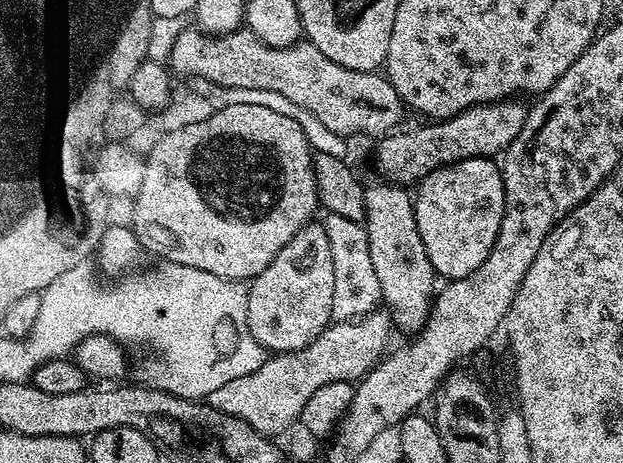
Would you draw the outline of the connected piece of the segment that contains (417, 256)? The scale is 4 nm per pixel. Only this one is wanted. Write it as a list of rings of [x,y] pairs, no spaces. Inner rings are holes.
[[[378,183],[374,188],[367,188],[364,226],[381,302],[385,305],[389,320],[402,332],[416,335],[424,327],[432,308],[436,274],[430,257],[426,257],[426,245],[422,245],[422,237],[418,233],[415,202],[405,191],[405,188],[389,183]]]

